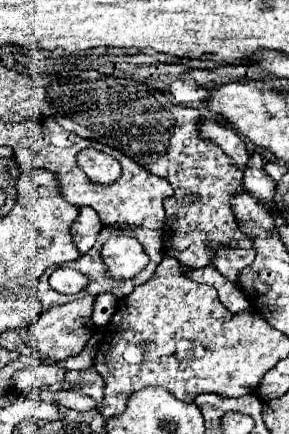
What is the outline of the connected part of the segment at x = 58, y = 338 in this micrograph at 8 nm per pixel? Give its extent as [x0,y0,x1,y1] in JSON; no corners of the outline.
[26,297,96,361]

